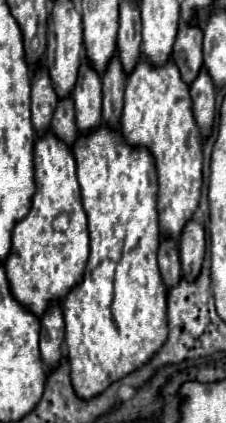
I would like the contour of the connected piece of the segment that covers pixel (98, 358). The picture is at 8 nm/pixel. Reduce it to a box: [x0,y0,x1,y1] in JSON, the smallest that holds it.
[62,125,166,401]

